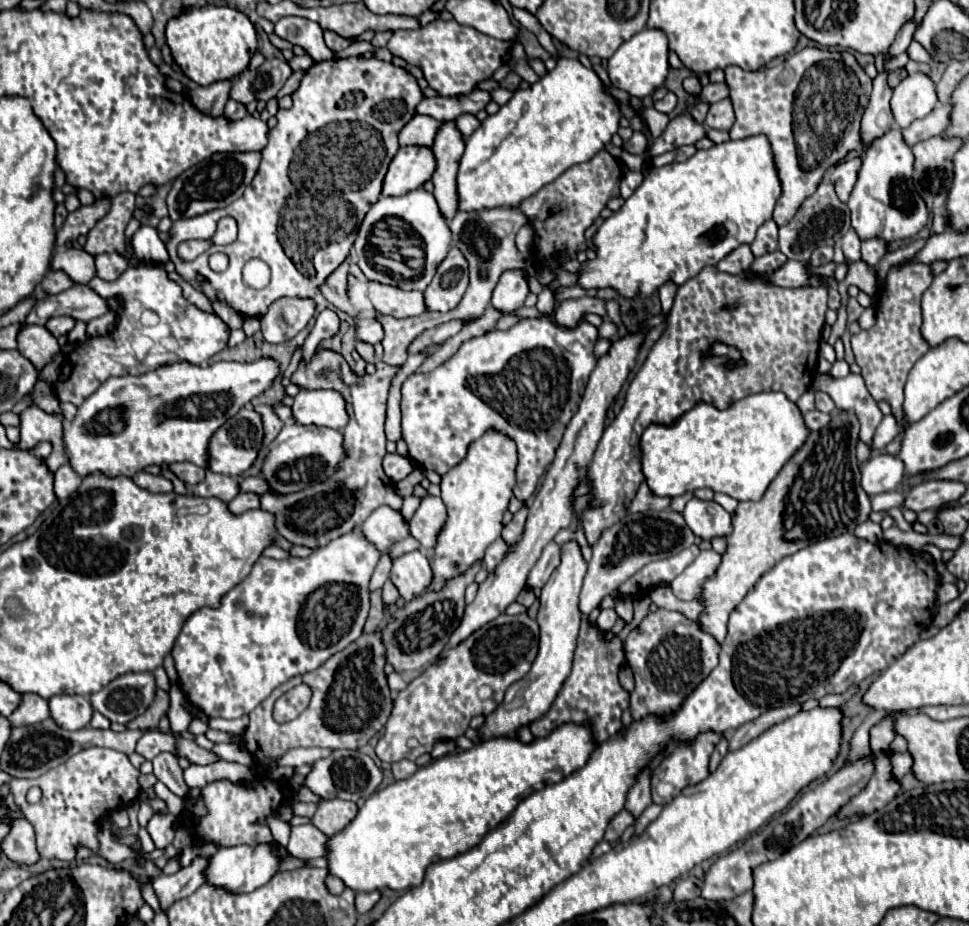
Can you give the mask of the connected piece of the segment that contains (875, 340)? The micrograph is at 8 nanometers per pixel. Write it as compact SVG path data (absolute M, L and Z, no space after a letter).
M908 264L904 268L892 266L886 284L878 294L876 324L870 330L860 330L852 336L852 350L858 366L862 368L862 378L868 392L874 400L888 400L896 416L900 416L900 408L904 402L904 380L910 368L924 352L930 350L924 348L924 340L920 340L920 296L930 282L932 274L928 264Z

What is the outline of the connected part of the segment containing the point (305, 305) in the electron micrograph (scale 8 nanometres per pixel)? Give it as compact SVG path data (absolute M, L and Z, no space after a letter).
M276 300L268 314L260 318L264 340L270 344L282 344L294 338L300 330L306 328L308 320L314 314L314 308L316 306L312 300Z

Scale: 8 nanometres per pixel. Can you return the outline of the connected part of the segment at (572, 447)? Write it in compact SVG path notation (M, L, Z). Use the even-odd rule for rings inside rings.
M642 332L640 334L626 334L626 338L622 338L622 340L612 340L612 348L610 348L608 356L602 356L598 360L594 372L590 374L586 392L584 392L582 402L578 406L578 412L568 422L566 432L562 436L562 442L560 442L560 446L556 450L556 458L554 458L552 466L548 468L548 472L544 476L540 492L534 498L534 504L530 506L522 538L508 548L504 560L480 584L480 590L478 590L474 602L466 606L464 620L460 622L460 628L456 628L456 632L452 634L452 640L448 642L446 648L456 646L458 642L466 640L474 630L482 628L484 624L488 624L496 616L504 614L504 610L516 600L520 590L526 586L524 580L528 578L528 572L532 570L532 566L540 558L542 548L556 536L558 530L568 528L574 522L574 500L576 500L574 490L578 488L580 480L586 474L588 464L592 462L592 454L594 454L596 444L598 444L598 440L602 438L602 432L604 432L606 410L610 408L610 404L614 402L616 394L620 392L624 380L628 378L628 372L634 366L634 360L636 360L636 354L638 354L642 342L644 342L644 334Z

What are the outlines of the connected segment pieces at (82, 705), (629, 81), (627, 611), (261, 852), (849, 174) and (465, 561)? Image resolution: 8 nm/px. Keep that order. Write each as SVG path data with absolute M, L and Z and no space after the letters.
M54 696L48 706L50 716L64 730L80 730L90 724L92 704L88 696Z
M644 28L612 54L608 60L608 78L612 86L642 100L664 84L668 68L668 40L664 40L664 32Z
M618 600L616 612L618 612L618 616L620 616L626 624L630 624L630 622L632 622L632 600Z
M260 844L256 848L244 848L244 846L220 848L208 860L204 876L206 876L206 882L216 888L224 888L232 894L244 894L244 892L252 892L252 890L264 886L278 872L278 866L280 866L280 858L276 856L274 848L266 846L266 844Z
M852 158L852 160L844 160L842 164L834 166L830 172L830 184L836 190L836 196L840 202L848 202L848 196L856 184L856 176L860 170L862 160L860 158Z
M486 432L482 438L470 444L468 456L442 478L442 500L448 510L444 528L440 530L432 548L432 582L428 590L442 590L454 576L464 574L474 562L484 558L484 550L492 544L502 530L502 514L508 508L514 488L516 470L516 446L508 436L498 432Z

